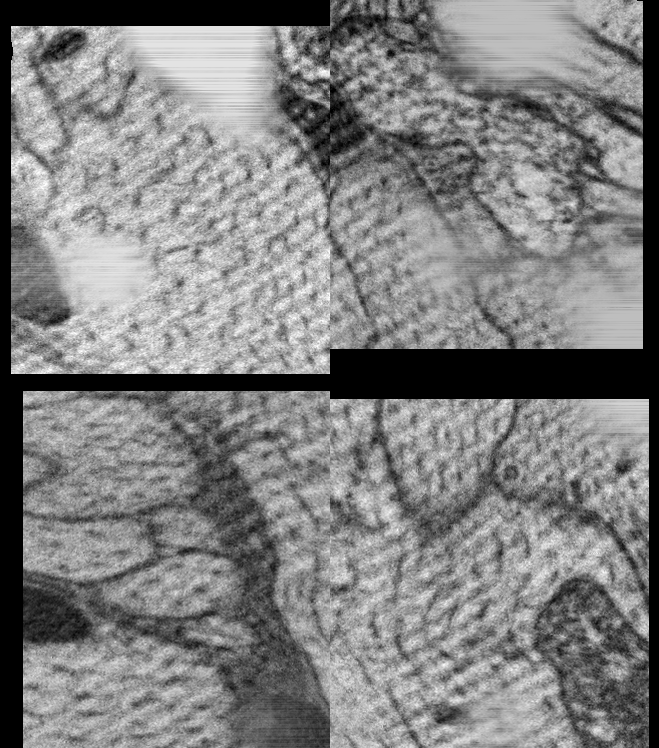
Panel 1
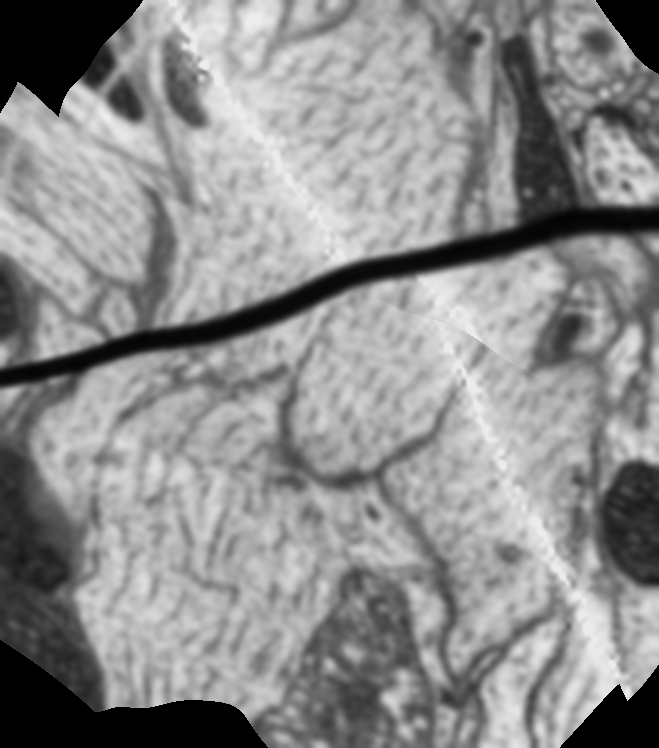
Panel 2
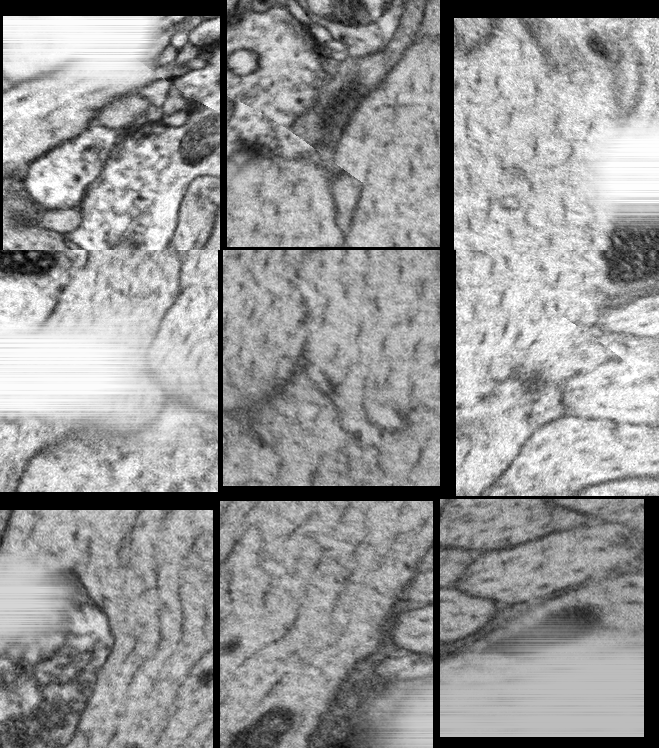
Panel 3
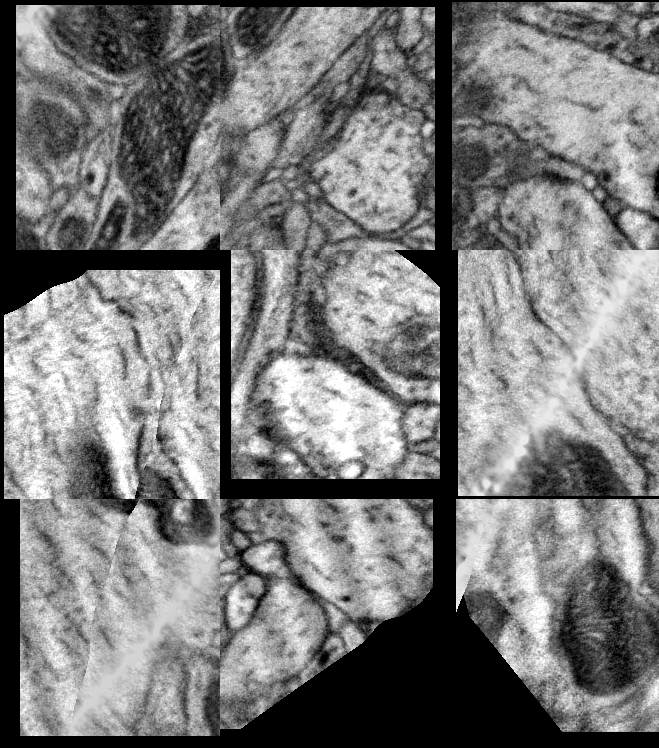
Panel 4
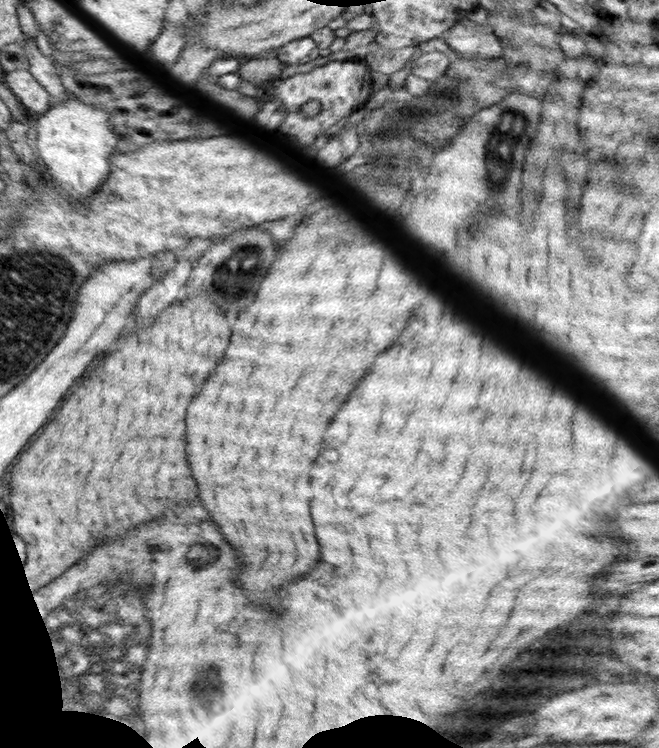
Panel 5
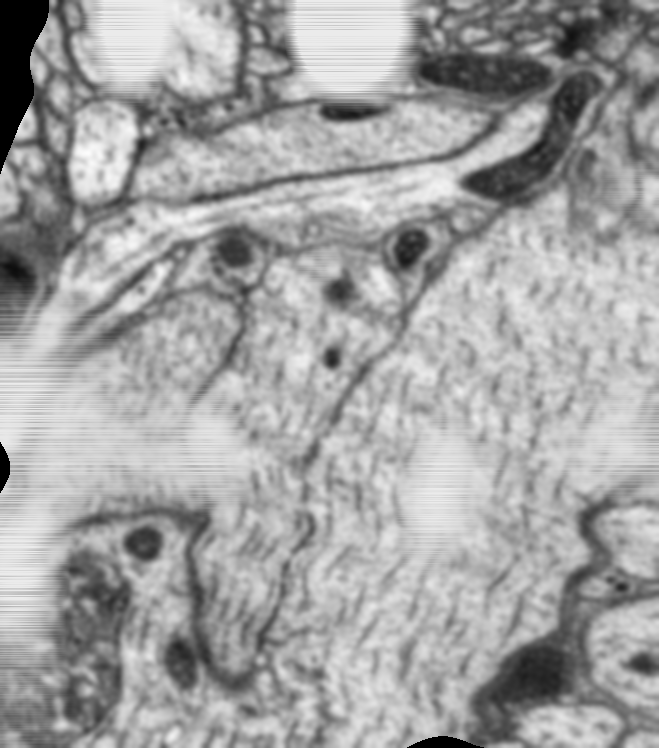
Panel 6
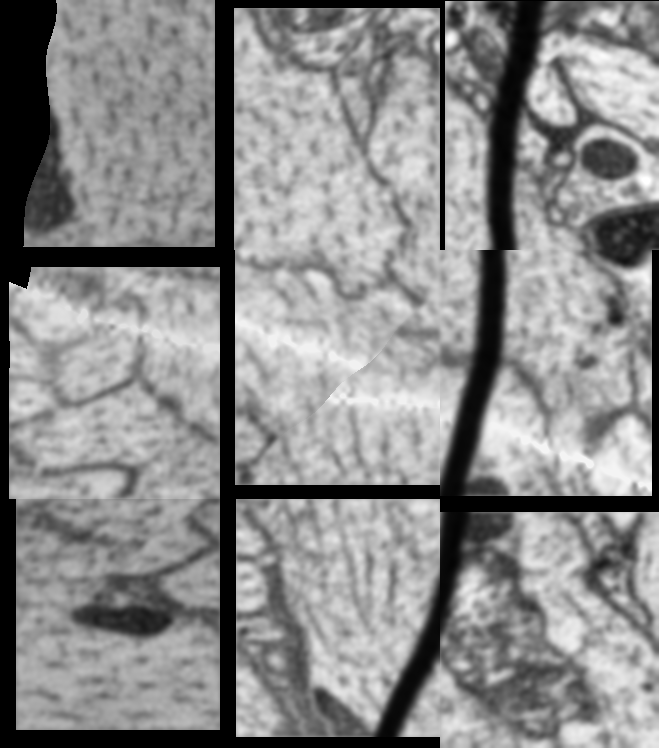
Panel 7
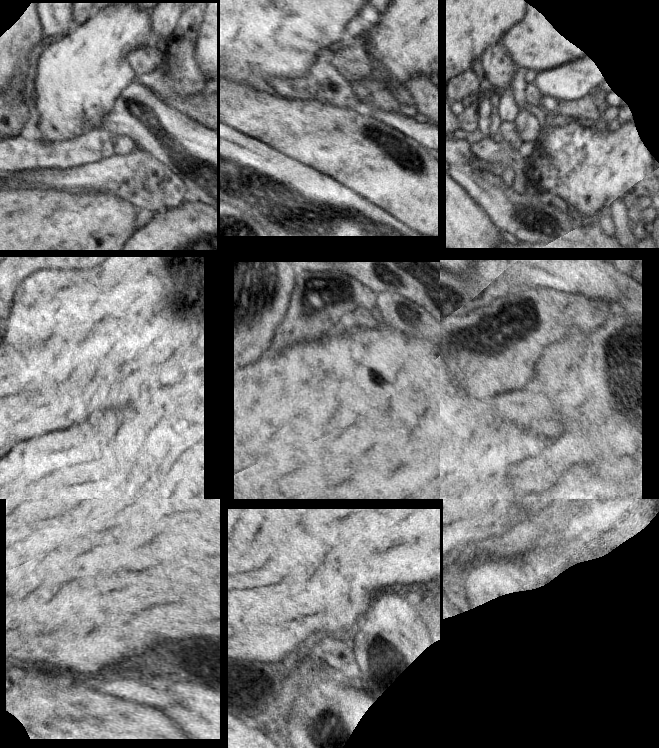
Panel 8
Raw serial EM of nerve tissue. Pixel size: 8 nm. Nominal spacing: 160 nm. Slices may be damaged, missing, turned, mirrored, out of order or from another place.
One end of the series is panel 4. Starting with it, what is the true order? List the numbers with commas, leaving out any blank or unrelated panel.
4, 8, 6, 5, 2, 1, 3, 7

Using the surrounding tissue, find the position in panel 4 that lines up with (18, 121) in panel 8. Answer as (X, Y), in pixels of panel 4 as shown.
(336, 356)

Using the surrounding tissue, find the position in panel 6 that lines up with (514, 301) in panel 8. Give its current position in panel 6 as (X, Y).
(581, 162)

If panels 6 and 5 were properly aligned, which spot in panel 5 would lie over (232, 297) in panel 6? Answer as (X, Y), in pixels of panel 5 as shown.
(221, 337)

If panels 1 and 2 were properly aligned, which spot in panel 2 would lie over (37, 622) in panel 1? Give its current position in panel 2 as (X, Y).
(4, 320)

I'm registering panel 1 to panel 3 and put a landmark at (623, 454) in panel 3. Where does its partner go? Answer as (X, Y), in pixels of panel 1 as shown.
(57, 436)

